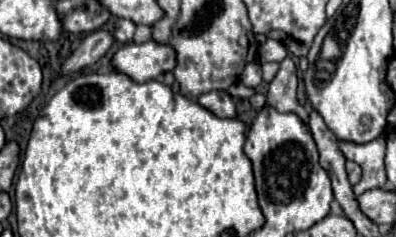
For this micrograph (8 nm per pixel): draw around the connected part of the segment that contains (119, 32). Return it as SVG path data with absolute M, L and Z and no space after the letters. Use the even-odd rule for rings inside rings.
M119 18L117 26L115 26L115 40L121 42L121 44L125 44L125 42L133 40L133 34L135 34L135 24L131 20Z

